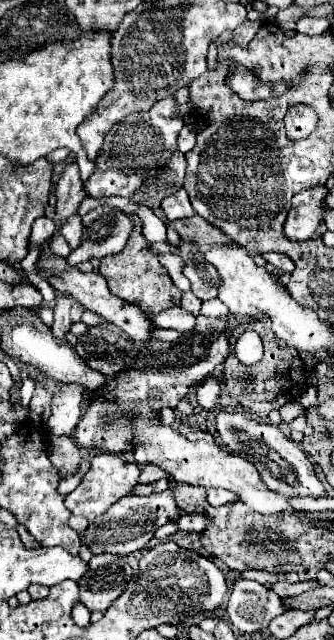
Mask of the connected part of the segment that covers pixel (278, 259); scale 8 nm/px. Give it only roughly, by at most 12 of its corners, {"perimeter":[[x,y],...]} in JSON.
{"perimeter":[[277,252],[265,254],[267,264],[291,274],[295,264]]}

